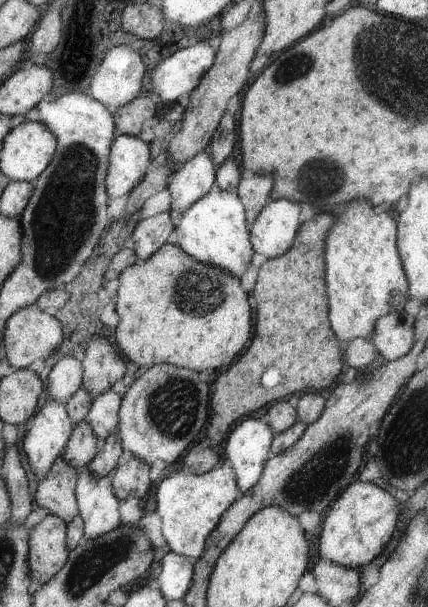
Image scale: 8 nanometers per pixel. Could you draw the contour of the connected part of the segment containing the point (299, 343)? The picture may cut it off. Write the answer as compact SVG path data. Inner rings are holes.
M326 210L298 229L294 246L282 256L267 259L259 268L257 281L253 292L256 296L256 316L253 340L246 347L242 356L232 366L229 366L213 376L213 396L211 398L210 426L207 426L207 434L204 442L215 447L222 444L230 432L230 428L242 418L248 416L262 406L286 400L286 396L292 396L296 392L315 390L321 392L331 388L336 378L342 372L342 352L340 352L340 340L334 336L328 324L328 298L326 298L326 280L324 280L324 246L330 229L335 225L335 216Z

